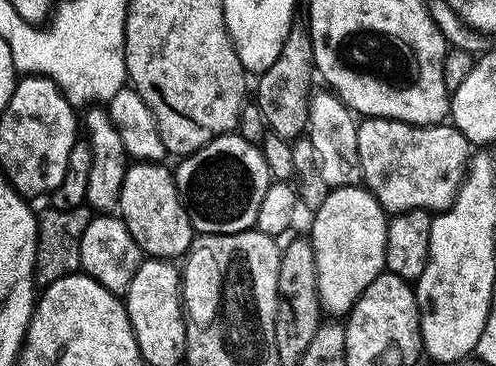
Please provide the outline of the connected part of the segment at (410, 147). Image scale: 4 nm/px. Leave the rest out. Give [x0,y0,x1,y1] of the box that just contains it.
[357,118,463,213]

